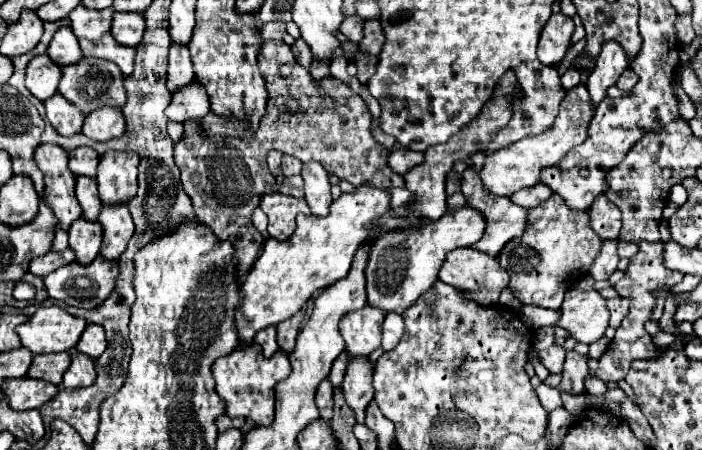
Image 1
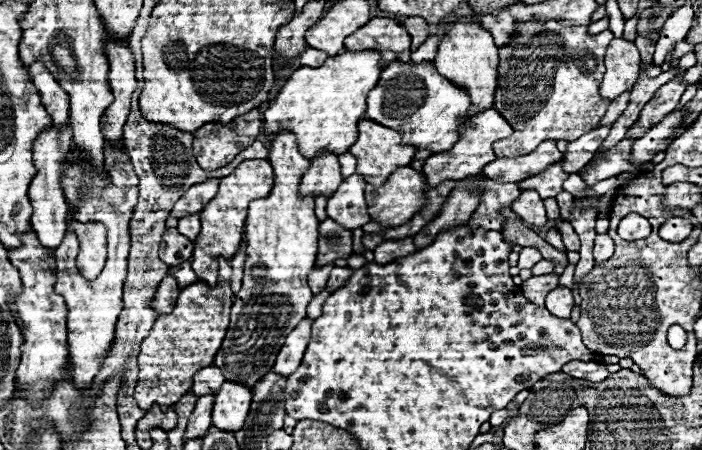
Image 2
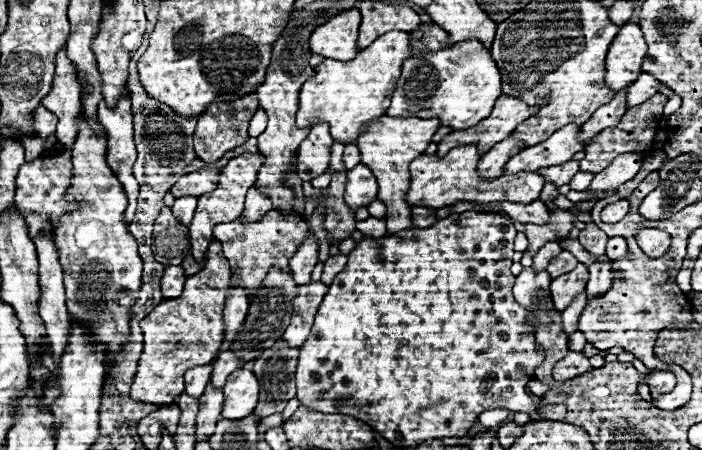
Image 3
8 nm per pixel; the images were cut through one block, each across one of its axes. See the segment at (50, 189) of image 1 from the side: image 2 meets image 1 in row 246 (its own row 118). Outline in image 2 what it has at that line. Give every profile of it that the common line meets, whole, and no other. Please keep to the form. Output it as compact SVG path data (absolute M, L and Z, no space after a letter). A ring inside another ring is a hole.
M34 64L34 68L44 70L34 76L34 84L42 96L44 108L48 110L56 126L64 126L64 122L68 120L68 94L60 88L60 84L52 78L52 74L48 74L42 64Z

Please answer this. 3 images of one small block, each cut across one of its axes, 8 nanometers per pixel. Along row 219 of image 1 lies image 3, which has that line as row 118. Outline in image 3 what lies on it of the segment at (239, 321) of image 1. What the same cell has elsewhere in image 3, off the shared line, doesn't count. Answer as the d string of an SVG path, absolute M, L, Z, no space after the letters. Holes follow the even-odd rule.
M392 30L376 38L372 44L374 48L368 46L360 50L354 60L324 60L316 66L316 76L304 82L300 90L300 108L296 118L300 126L312 126L312 122L324 120L330 124L334 140L352 144L372 118L386 114L390 94L396 90L396 82L400 78L400 66L404 60L412 58L412 32Z

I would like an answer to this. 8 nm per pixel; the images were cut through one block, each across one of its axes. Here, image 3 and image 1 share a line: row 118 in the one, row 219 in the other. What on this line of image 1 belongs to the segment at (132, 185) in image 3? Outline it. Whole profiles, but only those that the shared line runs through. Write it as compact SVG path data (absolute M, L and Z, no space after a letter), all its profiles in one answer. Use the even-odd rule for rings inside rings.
M126 204L104 206L98 216L98 222L104 226L100 254L106 256L108 260L118 260L134 234L134 222L128 212L128 206Z

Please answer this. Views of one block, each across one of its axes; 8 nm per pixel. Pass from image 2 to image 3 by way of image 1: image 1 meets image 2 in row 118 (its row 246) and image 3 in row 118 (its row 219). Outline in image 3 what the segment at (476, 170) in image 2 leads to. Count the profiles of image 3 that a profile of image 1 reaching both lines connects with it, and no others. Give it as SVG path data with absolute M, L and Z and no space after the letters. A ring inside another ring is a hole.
M502 94L496 100L496 106L488 118L478 122L472 128L450 132L440 144L438 154L446 154L452 150L452 146L468 146L468 142L476 142L480 146L480 154L492 148L492 144L504 140L508 134L516 130L520 122L534 116L538 112L538 106L528 106L524 100Z

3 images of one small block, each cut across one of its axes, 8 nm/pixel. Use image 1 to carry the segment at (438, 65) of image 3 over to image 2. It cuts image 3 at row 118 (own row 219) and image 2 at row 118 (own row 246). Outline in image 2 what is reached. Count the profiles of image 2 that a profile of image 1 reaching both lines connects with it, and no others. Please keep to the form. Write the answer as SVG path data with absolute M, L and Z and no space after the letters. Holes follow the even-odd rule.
M392 62L380 74L380 82L368 94L366 114L374 122L402 132L402 142L418 150L440 154L450 150L458 140L458 126L470 108L468 94L436 72L432 64L400 64Z

